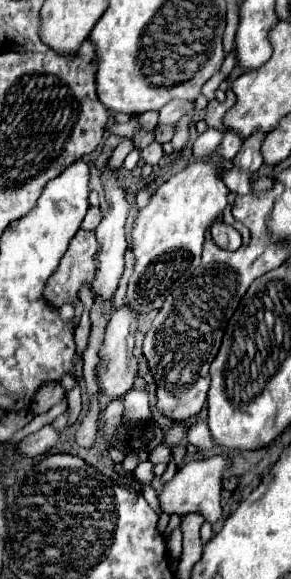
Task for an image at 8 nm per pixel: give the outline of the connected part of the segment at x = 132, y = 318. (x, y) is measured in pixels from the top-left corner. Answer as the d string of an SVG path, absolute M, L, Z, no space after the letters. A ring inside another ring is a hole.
M125 304L121 310L111 314L107 332L103 338L103 344L99 348L99 364L97 364L97 382L99 382L99 392L105 394L107 398L123 398L137 376L137 358L133 356L133 338L137 332L137 314L133 314Z

